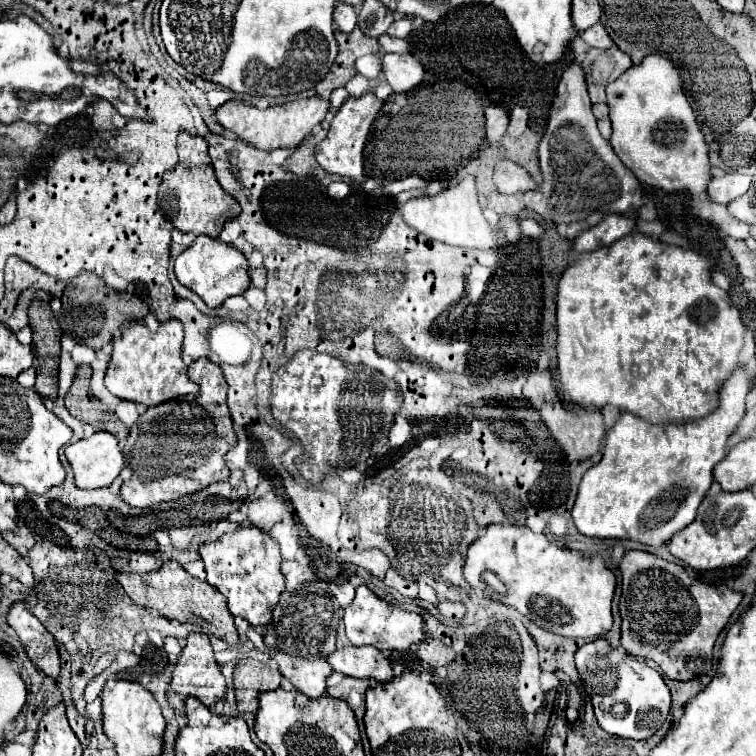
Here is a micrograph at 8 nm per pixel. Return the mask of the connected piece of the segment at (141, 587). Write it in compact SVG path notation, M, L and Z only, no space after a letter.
M168 560L160 570L148 574L116 574L116 580L122 584L126 594L134 600L134 604L156 610L168 620L194 624L202 628L204 634L212 634L228 644L238 642L234 616L230 614L224 596L208 582L190 576L176 560Z

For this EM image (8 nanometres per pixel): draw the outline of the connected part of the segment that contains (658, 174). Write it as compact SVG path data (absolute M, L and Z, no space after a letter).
M650 54L640 64L630 66L618 80L610 82L608 88L606 88L606 94L608 94L610 122L612 122L610 144L612 144L614 152L618 154L618 158L622 160L622 164L640 182L644 182L644 184L648 184L652 188L660 188L664 192L678 192L678 194L686 196L690 200L691 211L695 219L700 218L702 222L712 224L714 228L718 228L725 236L739 240L747 239L750 236L750 231L744 227L744 223L739 223L738 220L734 220L728 214L726 204L716 204L708 196L706 186L712 180L708 144L704 140L700 122L696 120L696 114L694 114L694 110L690 106L690 100L686 98L684 84L682 84L682 74L674 66L674 62L664 58L664 56L660 56L660 54Z

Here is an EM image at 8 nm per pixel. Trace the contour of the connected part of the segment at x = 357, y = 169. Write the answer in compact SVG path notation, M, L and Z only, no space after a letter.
M364 94L360 98L348 98L342 104L340 112L334 116L328 136L316 146L316 162L324 170L336 172L336 174L352 180L358 188L362 188L364 180L366 180L364 166L362 166L362 150L364 150L364 142L368 138L370 126L380 112L380 106L382 106L382 100L378 100L374 94Z

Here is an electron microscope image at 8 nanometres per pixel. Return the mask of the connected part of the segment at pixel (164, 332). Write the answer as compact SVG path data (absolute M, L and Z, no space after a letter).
M178 320L164 322L156 334L152 334L144 322L130 324L122 338L114 338L112 342L114 350L106 372L106 388L118 398L144 404L146 408L196 394L198 386L188 378L182 362L182 336L184 330Z

